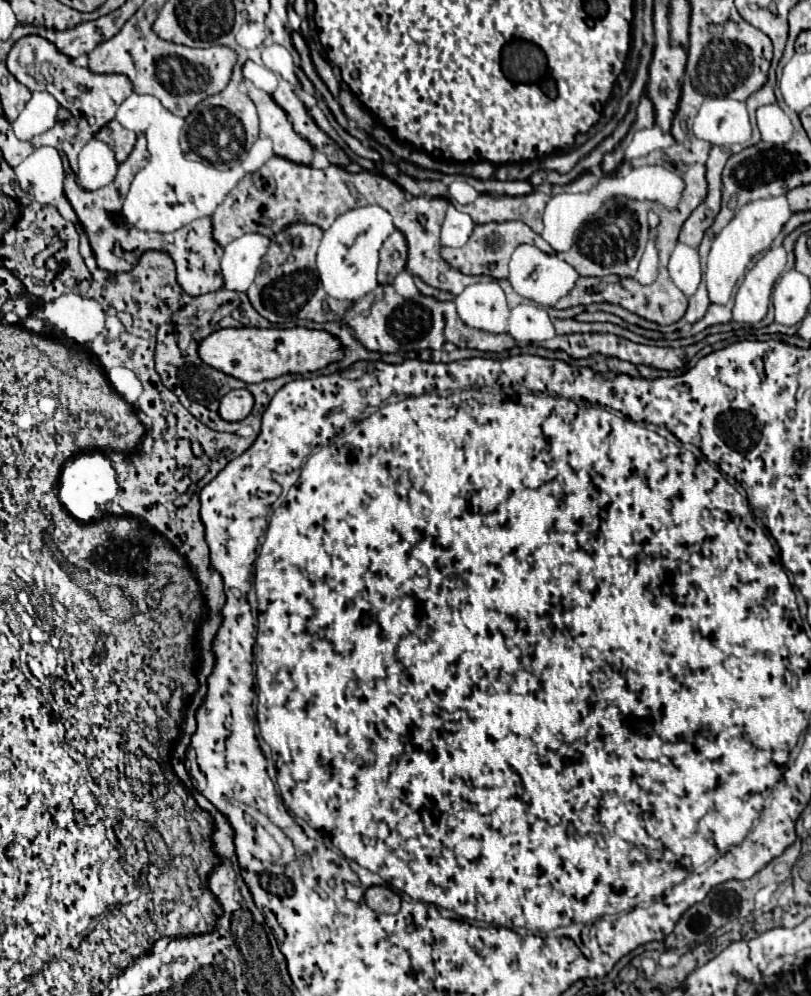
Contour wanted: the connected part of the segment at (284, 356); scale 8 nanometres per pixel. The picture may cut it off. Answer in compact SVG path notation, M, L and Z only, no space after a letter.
M223 328L207 336L199 344L199 356L205 364L235 376L243 382L263 382L283 374L305 374L325 368L329 362L341 360L343 348L329 332L307 328Z

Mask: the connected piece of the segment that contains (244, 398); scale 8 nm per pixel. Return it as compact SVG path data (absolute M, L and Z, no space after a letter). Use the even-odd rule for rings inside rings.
M241 388L225 394L219 406L219 414L227 422L239 422L251 412L251 408L253 408L253 396L247 388Z

